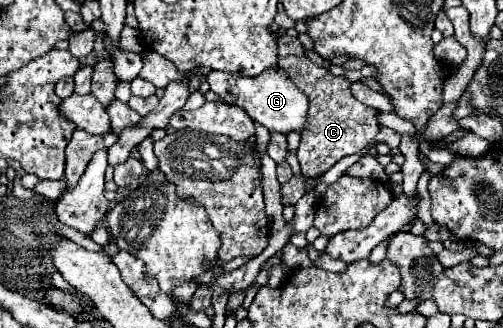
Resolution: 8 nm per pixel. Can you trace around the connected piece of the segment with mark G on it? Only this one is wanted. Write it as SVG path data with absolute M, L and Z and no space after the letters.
M224 71L208 73L210 89L226 103L242 107L256 123L264 125L268 131L278 131L288 135L290 131L302 131L308 113L306 95L286 77L284 71L264 71L258 77L228 75Z

